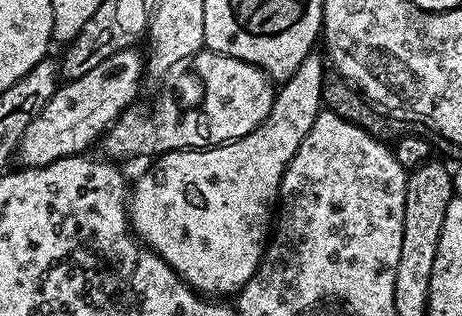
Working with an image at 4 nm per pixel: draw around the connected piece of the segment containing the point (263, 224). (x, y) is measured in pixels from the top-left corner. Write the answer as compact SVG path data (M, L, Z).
M318 53L307 55L305 61L301 61L301 65L297 65L295 72L292 73L288 79L282 80L281 86L276 90L275 104L269 113L269 117L265 117L265 121L260 127L253 129L253 133L249 133L240 139L232 139L230 143L220 143L217 147L204 147L202 149L188 149L185 151L166 151L165 154L158 156L158 158L152 162L155 164L153 164L136 183L134 180L133 186L130 188L129 222L133 228L134 234L138 235L151 250L156 251L156 253L160 255L162 259L164 259L164 261L169 264L169 266L171 266L193 290L195 290L195 292L204 297L234 296L246 285L249 281L249 277L253 277L253 273L258 269L260 261L263 260L263 250L267 248L269 236L273 231L273 216L277 211L279 186L283 180L283 174L289 165L289 161L293 161L293 157L297 153L301 141L305 141L309 129L313 129L313 121L317 121L319 112L323 107L325 59L322 54L319 55Z

